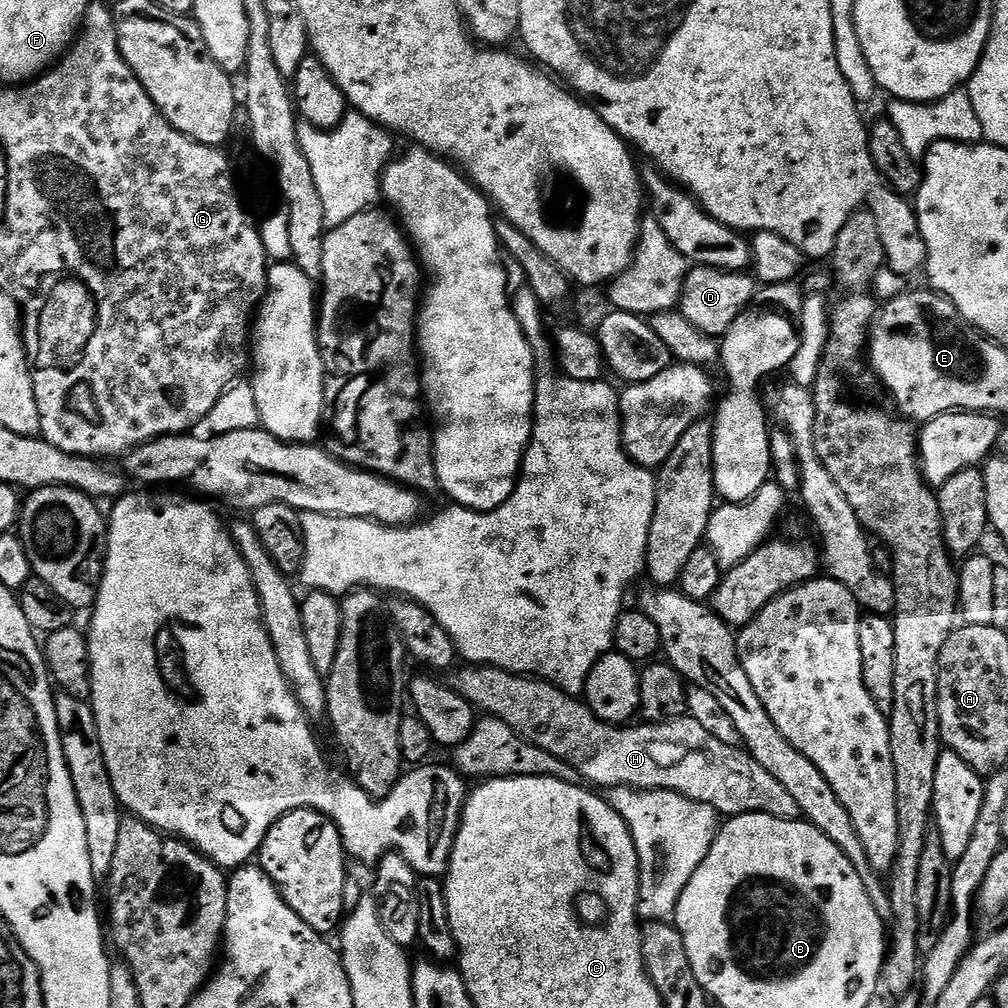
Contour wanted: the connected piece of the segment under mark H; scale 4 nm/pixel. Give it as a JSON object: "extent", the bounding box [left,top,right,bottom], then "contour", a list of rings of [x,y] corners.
{"extent":[450,667,800,820],"contour":[[[457,667],[451,673],[452,680],[450,679],[451,688],[459,696],[465,696],[473,708],[510,725],[525,740],[569,764],[581,781],[589,780],[584,782],[589,785],[597,784],[592,785],[597,789],[639,788],[642,792],[653,792],[661,788],[667,792],[682,794],[696,804],[708,804],[724,818],[740,816],[744,812],[761,812],[783,820],[794,820],[800,816],[798,802],[790,798],[789,792],[782,787],[782,782],[778,782],[778,778],[773,778],[766,770],[762,770],[762,766],[758,766],[758,762],[743,747],[722,746],[722,742],[718,742],[718,738],[709,734],[699,722],[694,722],[692,716],[685,714],[677,720],[668,720],[665,724],[640,722],[637,728],[608,724],[594,715],[583,699],[563,692],[558,685],[547,680],[530,675],[516,675],[497,667],[463,667]]]}

